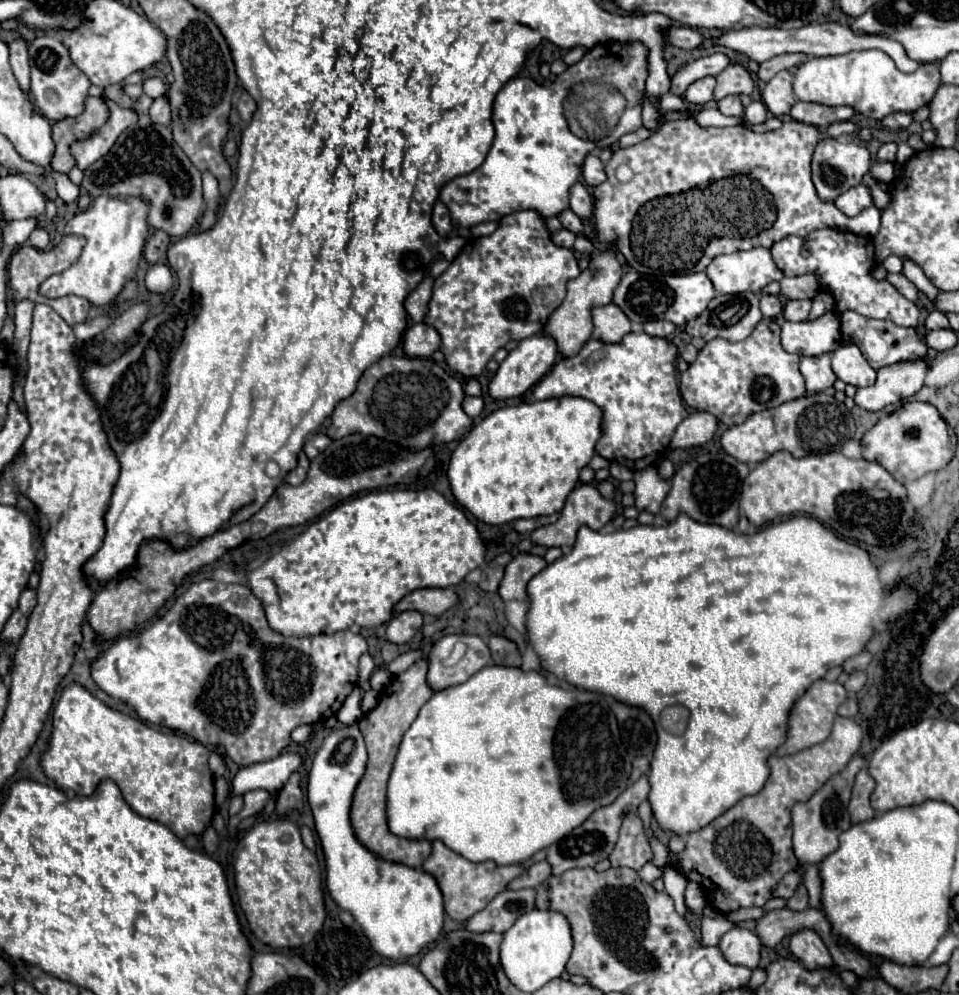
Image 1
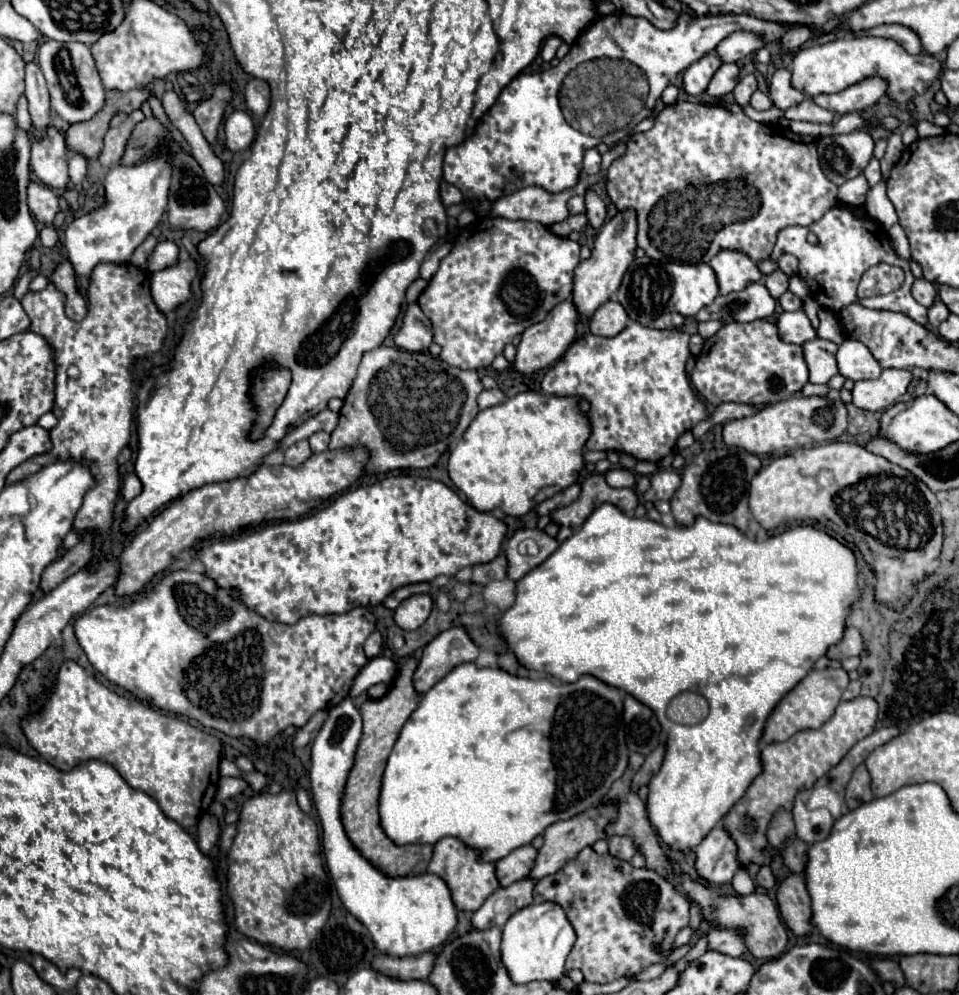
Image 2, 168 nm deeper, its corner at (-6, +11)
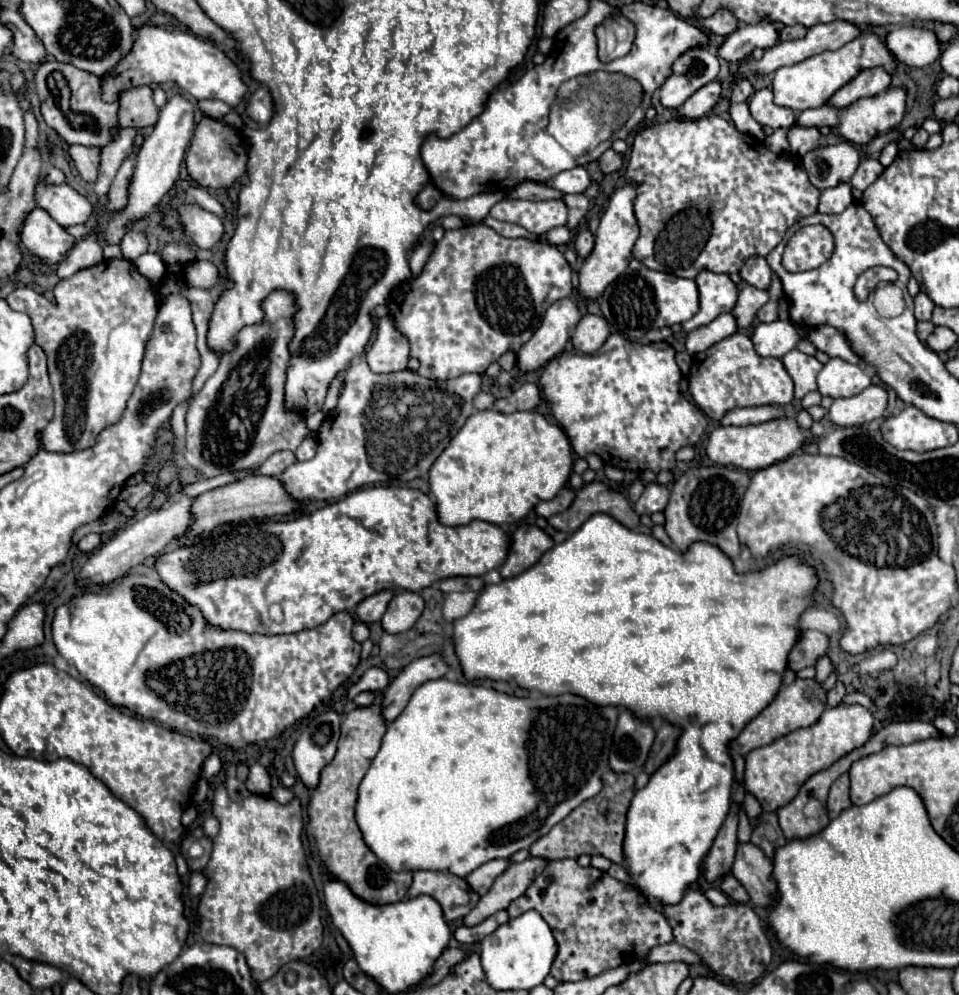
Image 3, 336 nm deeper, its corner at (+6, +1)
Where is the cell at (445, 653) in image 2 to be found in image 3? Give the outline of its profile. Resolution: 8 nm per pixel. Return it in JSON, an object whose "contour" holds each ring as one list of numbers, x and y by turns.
{"contour":[[432,654,432,656,424,656,418,660,412,660,394,680,392,684,386,688,384,698,382,698,382,716,384,722,390,724,408,704,412,692,428,682,428,680,436,680,442,678,446,674,448,666,444,664,440,654]]}

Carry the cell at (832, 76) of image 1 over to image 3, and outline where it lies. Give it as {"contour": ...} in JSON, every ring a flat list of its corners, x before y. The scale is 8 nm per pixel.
{"contour":[[866,32,866,34,860,34,858,38,850,40,848,44,844,44,838,50,820,52,794,66,778,68,774,74,774,80,772,80,774,102,778,106,794,110,796,114,804,112,808,108,818,108,818,106,826,104,832,98,832,94,836,90,840,90,844,84,848,84,860,70,874,68,874,66,884,66,890,74,896,70,896,62,892,58,892,54,888,52,888,48,884,46,884,42,880,40,880,36,874,32]]}

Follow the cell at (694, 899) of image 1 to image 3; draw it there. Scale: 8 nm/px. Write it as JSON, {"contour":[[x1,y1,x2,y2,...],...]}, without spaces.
{"contour":[[732,800,728,818,724,820,706,860,704,860,704,876,708,882,714,882,718,878,722,878,724,874,730,872,732,862,734,862,734,852,736,852,736,832,738,832,738,812,740,812,740,804]]}

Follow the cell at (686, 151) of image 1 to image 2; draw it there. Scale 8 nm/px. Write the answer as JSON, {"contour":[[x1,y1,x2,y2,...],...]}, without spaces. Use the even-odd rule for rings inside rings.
{"contour":[[676,102,656,116,648,132,630,136,626,154,608,168,606,192,616,210,636,212,638,248,654,260,710,262,724,248,748,252,752,260,766,260,782,228,810,226,838,204,836,186,820,170,816,142,812,136,798,136,788,128,754,122,744,112,732,114,720,106],[744,136,746,144,742,144]]}

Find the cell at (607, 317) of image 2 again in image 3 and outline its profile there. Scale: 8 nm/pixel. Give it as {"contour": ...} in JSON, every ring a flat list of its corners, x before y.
{"contour":[[584,314,578,322,576,330,572,332,572,344,576,350,584,354,594,354,610,336,608,322,596,314]]}

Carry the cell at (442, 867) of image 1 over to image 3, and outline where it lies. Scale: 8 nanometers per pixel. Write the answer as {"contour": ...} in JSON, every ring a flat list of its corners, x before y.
{"contour":[[432,870,414,872,408,898,416,898,420,894,432,896,442,906,446,920,464,918,478,904,480,898,476,892,472,892,472,888,464,878,454,876,450,872,432,872]]}

